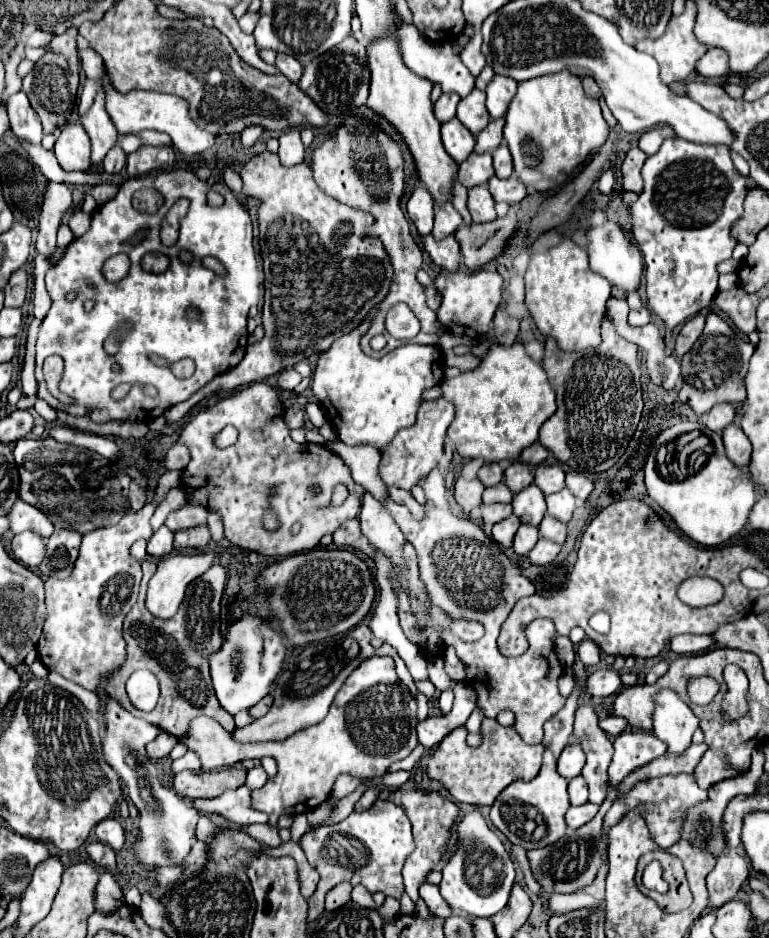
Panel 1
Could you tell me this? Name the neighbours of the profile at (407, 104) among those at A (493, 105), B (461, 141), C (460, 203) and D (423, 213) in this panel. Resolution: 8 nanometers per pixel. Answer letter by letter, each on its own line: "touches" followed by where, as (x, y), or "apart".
A: apart
B: touches (445, 148)
C: touches (451, 189)
D: touches (427, 191)

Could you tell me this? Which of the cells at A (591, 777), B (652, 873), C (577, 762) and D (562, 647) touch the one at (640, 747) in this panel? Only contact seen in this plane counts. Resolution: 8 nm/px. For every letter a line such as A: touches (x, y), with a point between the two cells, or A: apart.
A: touches (610, 763)
B: apart
C: apart
D: apart

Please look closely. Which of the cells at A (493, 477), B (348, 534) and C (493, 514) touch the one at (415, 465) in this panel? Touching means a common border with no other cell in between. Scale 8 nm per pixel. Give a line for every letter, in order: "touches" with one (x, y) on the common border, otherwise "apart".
A: apart
B: apart
C: apart

